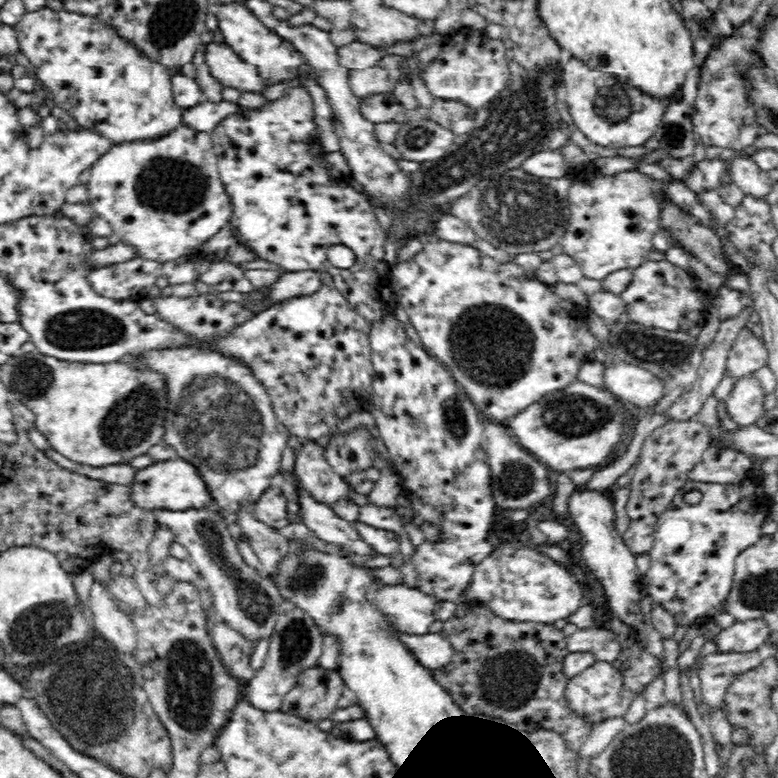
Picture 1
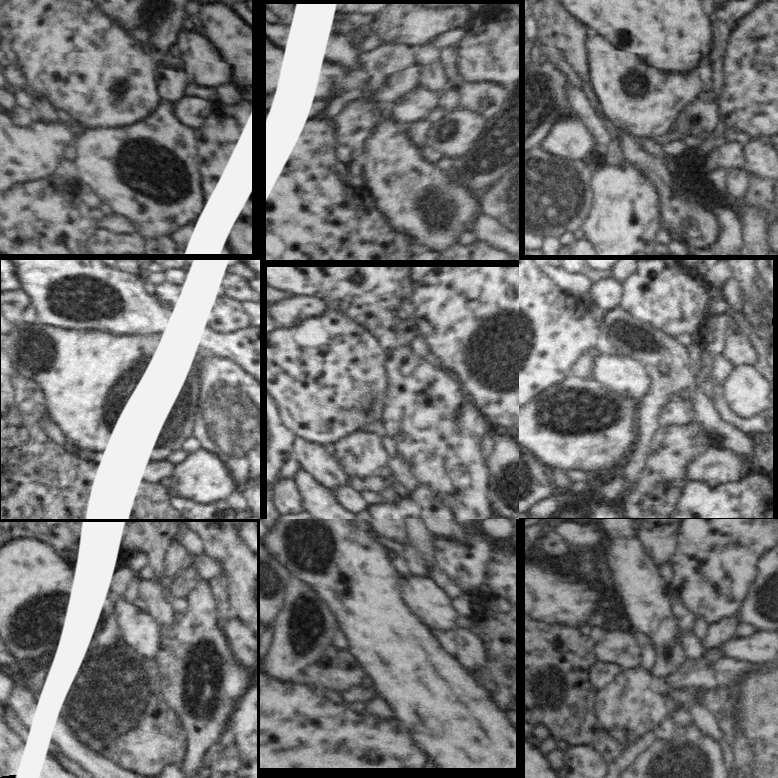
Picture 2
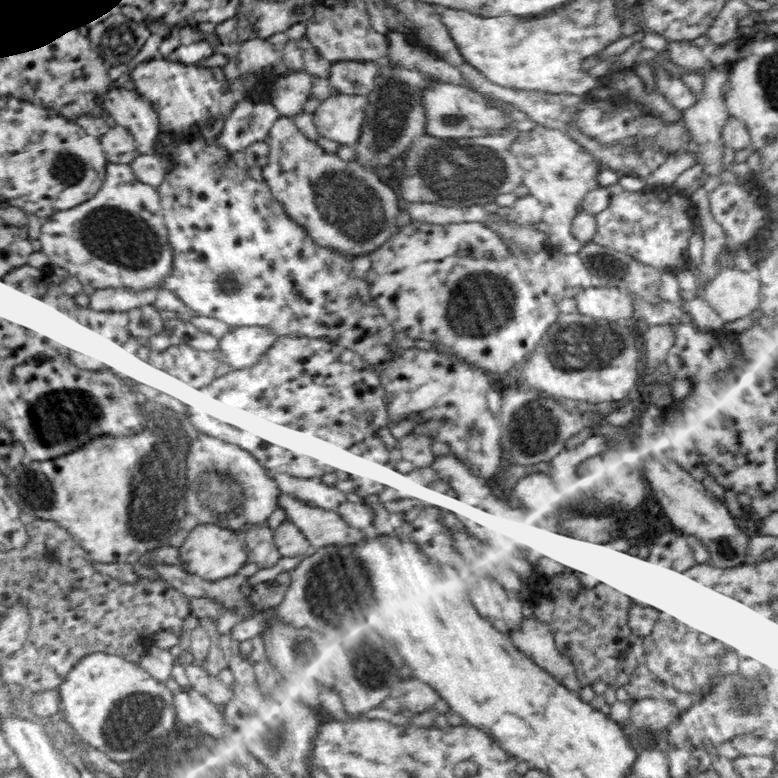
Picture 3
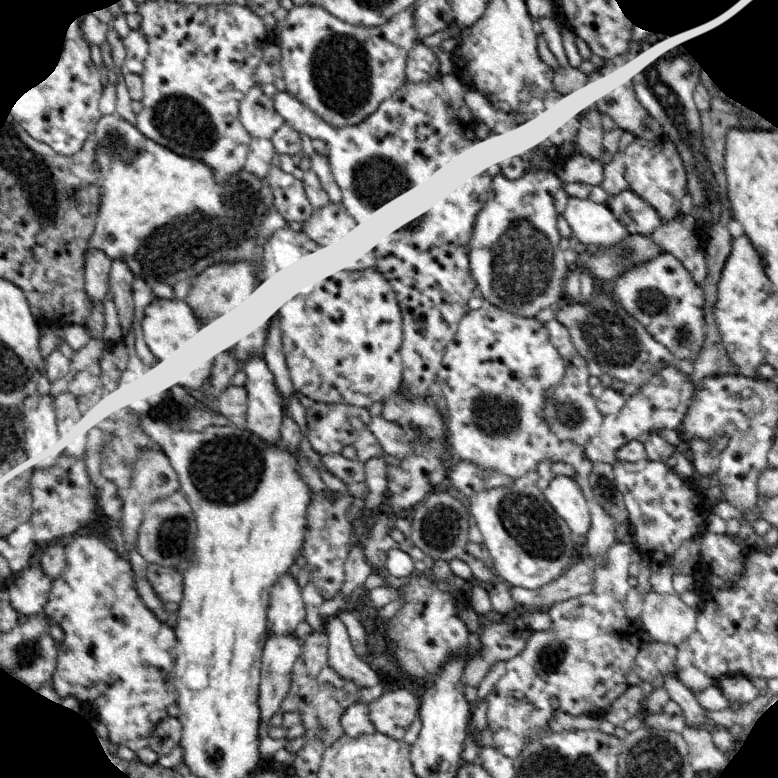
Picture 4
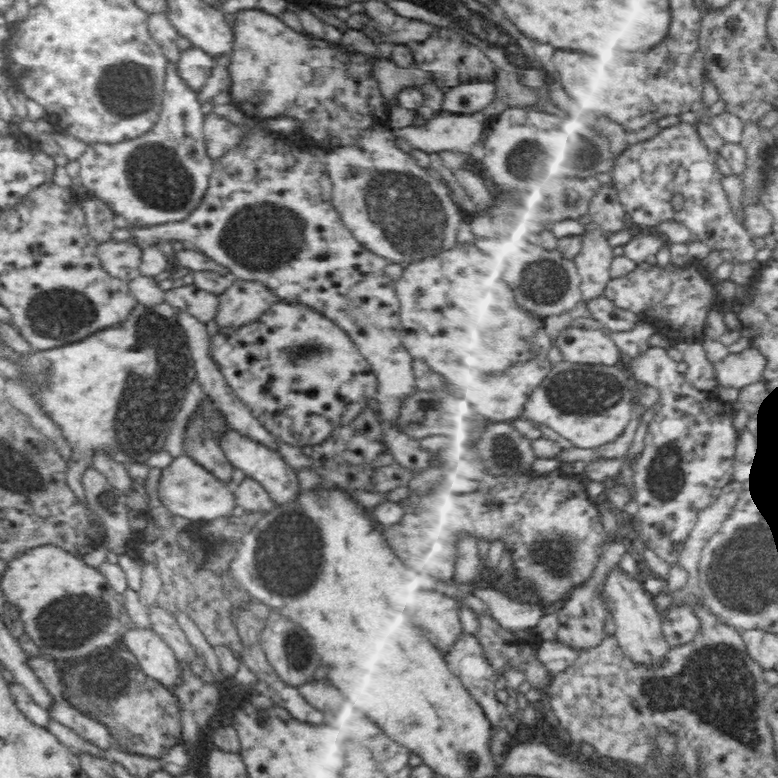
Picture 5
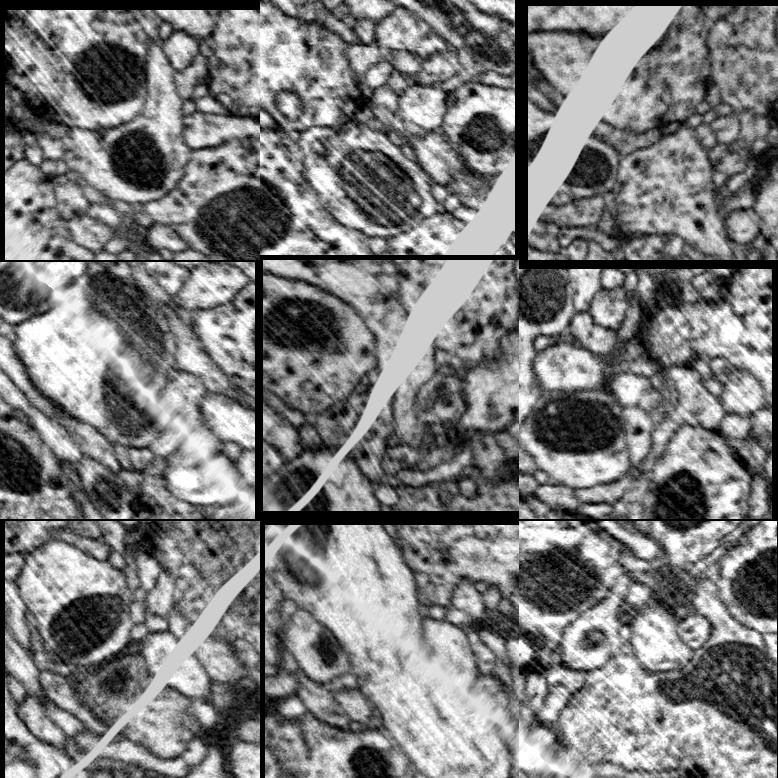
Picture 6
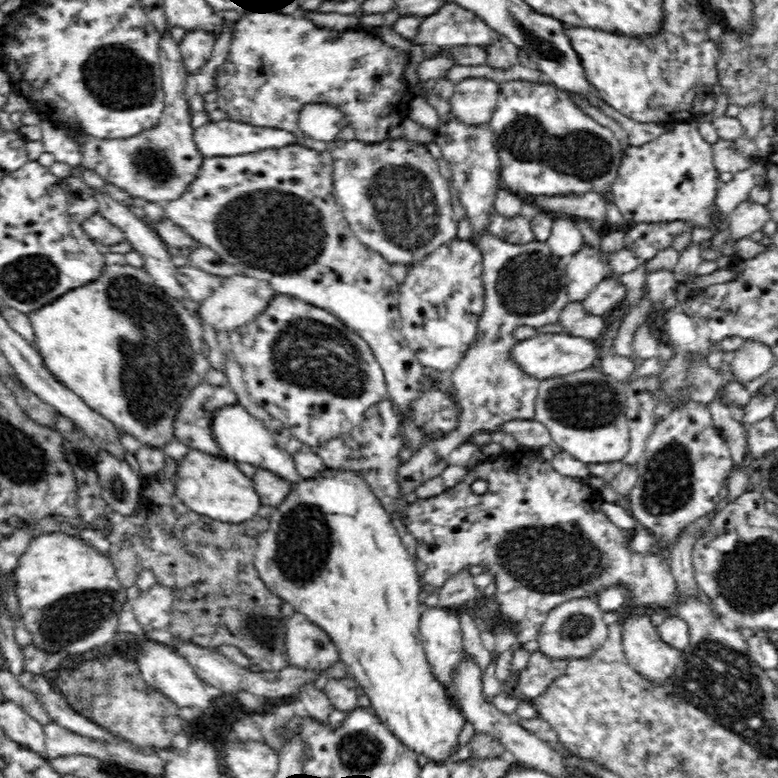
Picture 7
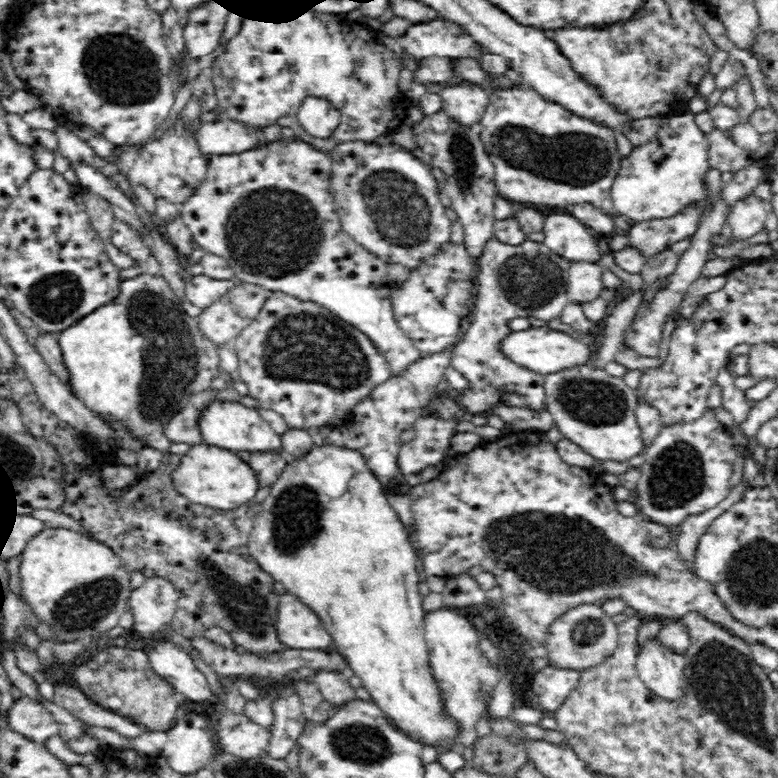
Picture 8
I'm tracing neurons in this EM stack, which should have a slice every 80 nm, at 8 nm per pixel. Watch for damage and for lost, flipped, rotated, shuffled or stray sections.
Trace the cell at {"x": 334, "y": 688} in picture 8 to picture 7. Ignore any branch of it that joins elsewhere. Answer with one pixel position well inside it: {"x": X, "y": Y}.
{"x": 344, "y": 692}

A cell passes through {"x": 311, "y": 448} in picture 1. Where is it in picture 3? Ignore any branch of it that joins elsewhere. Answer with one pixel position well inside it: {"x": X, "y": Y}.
{"x": 312, "y": 490}

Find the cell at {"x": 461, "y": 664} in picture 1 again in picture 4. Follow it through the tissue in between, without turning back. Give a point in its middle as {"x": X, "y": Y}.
{"x": 320, "y": 693}

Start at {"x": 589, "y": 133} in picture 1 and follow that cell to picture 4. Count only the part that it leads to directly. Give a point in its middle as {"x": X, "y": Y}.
{"x": 761, "y": 327}

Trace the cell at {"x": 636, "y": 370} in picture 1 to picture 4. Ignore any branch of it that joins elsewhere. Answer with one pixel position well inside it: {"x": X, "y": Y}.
{"x": 563, "y": 493}

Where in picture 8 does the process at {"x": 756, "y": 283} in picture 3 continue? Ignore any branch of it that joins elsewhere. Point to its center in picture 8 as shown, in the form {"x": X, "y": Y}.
{"x": 767, "y": 358}

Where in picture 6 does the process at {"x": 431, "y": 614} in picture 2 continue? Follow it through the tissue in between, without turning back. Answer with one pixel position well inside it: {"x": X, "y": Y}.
{"x": 454, "y": 659}

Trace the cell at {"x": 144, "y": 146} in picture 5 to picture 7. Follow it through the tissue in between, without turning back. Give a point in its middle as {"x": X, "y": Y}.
{"x": 153, "y": 166}

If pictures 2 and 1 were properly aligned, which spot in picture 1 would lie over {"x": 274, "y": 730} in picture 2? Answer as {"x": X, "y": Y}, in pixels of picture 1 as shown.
{"x": 260, "y": 754}

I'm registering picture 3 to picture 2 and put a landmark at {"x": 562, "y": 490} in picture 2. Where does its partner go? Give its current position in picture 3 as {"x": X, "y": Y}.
{"x": 585, "y": 427}

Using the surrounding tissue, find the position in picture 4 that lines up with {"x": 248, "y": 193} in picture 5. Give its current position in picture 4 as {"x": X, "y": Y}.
{"x": 399, "y": 138}

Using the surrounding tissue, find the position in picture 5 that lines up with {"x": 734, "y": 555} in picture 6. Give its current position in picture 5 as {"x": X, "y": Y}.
{"x": 708, "y": 531}

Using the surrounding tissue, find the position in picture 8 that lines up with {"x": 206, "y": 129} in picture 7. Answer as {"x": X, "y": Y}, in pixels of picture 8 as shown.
{"x": 212, "y": 125}

